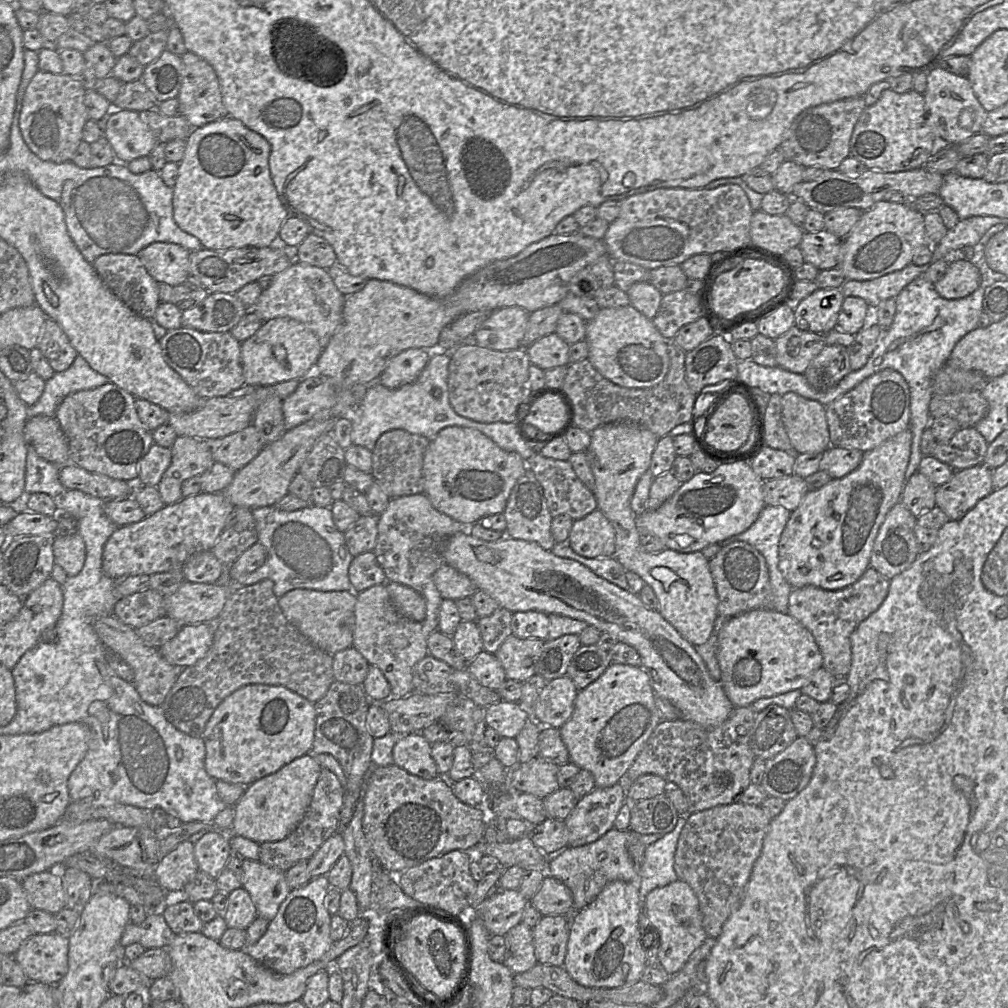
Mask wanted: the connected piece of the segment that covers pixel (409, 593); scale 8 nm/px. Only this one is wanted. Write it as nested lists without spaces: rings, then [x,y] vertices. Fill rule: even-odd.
[[[390,581],[386,582],[386,588],[401,615],[416,622],[423,622],[426,616],[426,603],[418,591],[409,586]]]

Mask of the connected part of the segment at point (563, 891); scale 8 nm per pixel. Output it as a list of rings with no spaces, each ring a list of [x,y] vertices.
[[[546,875],[538,891],[530,900],[542,916],[570,915],[573,911],[573,898],[570,890],[559,879]]]

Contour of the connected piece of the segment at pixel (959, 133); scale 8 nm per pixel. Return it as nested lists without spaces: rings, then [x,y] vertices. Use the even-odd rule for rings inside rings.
[[[931,68],[927,72],[927,88],[922,95],[927,105],[928,125],[938,137],[939,144],[957,145],[982,131],[988,112],[977,99],[966,76]]]

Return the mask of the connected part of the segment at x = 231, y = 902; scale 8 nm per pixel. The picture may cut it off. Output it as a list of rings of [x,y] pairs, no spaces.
[[[240,887],[229,893],[227,908],[222,915],[228,928],[246,930],[257,917],[257,910],[249,893]]]

